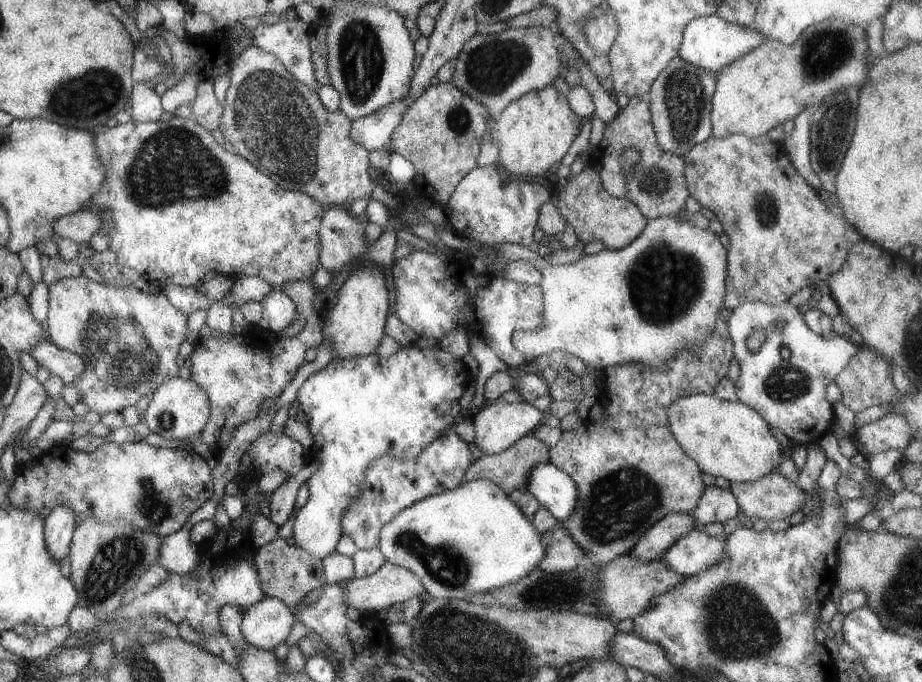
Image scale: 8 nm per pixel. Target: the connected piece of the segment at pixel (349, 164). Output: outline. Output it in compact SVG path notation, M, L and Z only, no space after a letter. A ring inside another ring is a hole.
M253 45L245 48L232 65L232 70L229 76L229 87L226 91L225 103L223 106L222 114L220 117L220 124L218 130L224 135L226 140L232 147L236 154L245 158L256 170L265 174L278 188L288 189L289 191L298 191L307 194L311 199L319 202L321 206L327 208L329 206L343 206L347 208L356 199L367 198L373 190L373 183L369 176L368 171L370 166L368 164L368 151L358 143L353 143L349 137L351 129L351 121L347 116L344 116L338 109L329 111L325 109L319 101L315 91L310 90L307 86L295 81L293 76L287 73L287 70L279 63L279 60L270 53L265 53L261 50L260 45Z

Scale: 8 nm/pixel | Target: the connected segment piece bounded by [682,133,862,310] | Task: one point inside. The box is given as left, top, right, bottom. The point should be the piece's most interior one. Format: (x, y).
(781, 236)

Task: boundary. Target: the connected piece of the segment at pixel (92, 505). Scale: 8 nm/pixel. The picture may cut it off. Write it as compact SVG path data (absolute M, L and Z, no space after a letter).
M143 440L119 445L104 443L91 453L71 450L66 441L61 441L39 454L37 458L31 458L31 462L31 467L21 465L17 468L15 480L10 485L6 498L16 508L31 508L42 519L47 517L51 508L67 504L74 512L76 524L88 517L102 522L120 519L138 529L152 531L163 539L178 532L190 515L214 496L211 470L199 455L183 452L180 448L149 445Z

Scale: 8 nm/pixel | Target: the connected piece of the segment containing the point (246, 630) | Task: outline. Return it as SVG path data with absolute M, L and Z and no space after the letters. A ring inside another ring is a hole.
M264 596L256 604L248 607L242 612L239 624L239 633L245 643L273 652L273 649L280 642L285 641L294 622L294 615L281 600L275 597Z

